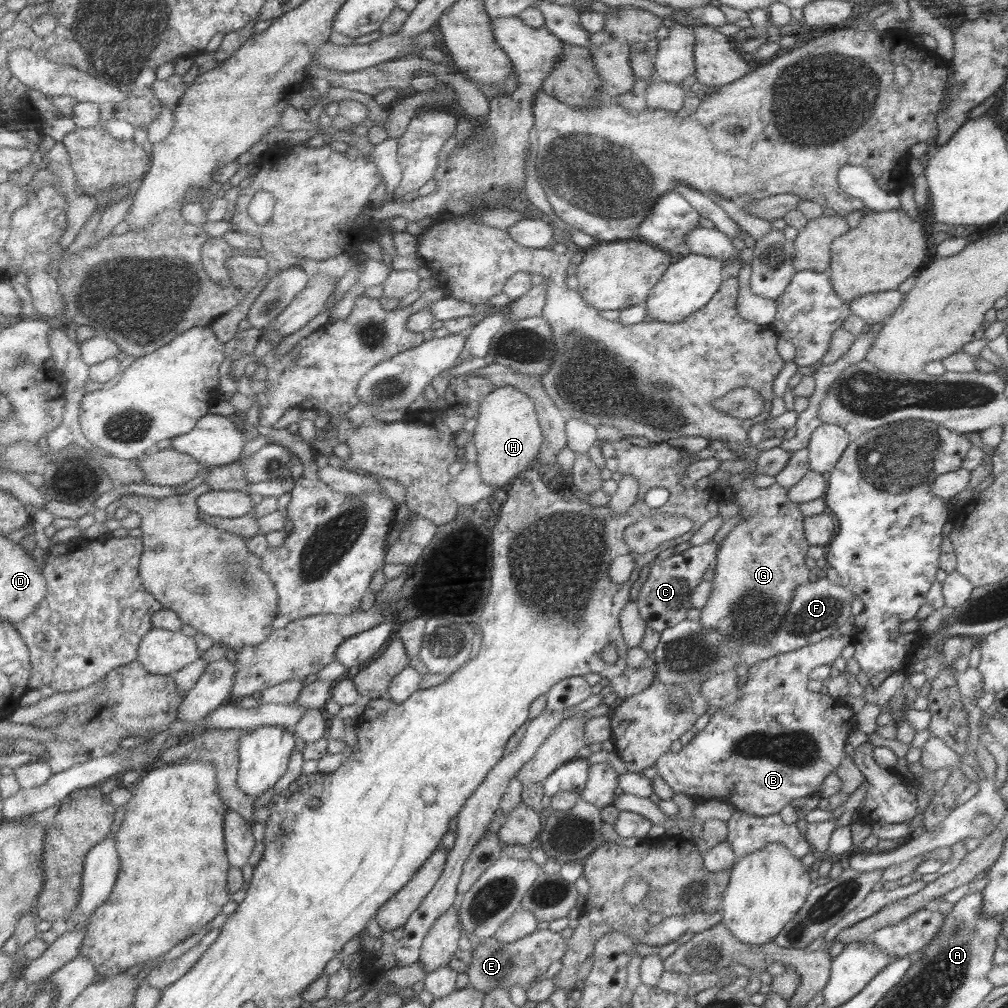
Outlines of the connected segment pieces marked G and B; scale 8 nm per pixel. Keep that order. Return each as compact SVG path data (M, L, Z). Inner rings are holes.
M747 472L745 473L745 479L734 486L733 496L731 498L732 502L739 506L738 514L743 516L743 520L739 520L735 526L729 531L729 533L723 538L723 540L718 544L716 548L716 565L714 570L714 575L712 577L712 587L710 595L708 596L705 606L700 609L699 622L705 630L715 630L721 636L729 639L730 641L737 641L739 645L741 643L760 643L764 641L763 638L767 638L775 628L779 628L783 622L783 616L785 616L785 611L787 610L789 601L792 600L794 590L797 585L807 583L809 578L809 572L811 568L805 565L805 551L807 550L808 544L806 538L804 537L803 519L804 514L799 510L798 503L791 502L787 498L787 492L781 486L773 484L767 486L767 488L756 488L753 485L753 477L755 473Z
M850 634L822 638L797 650L779 653L748 666L747 678L739 686L740 695L732 705L717 709L705 727L678 752L667 751L656 758L653 766L674 794L688 794L696 801L715 799L732 804L734 811L747 815L778 814L795 798L814 796L823 779L835 771L846 756L845 739L855 728L852 711L836 698L807 690L808 674L816 667L828 667L841 649L850 644Z

